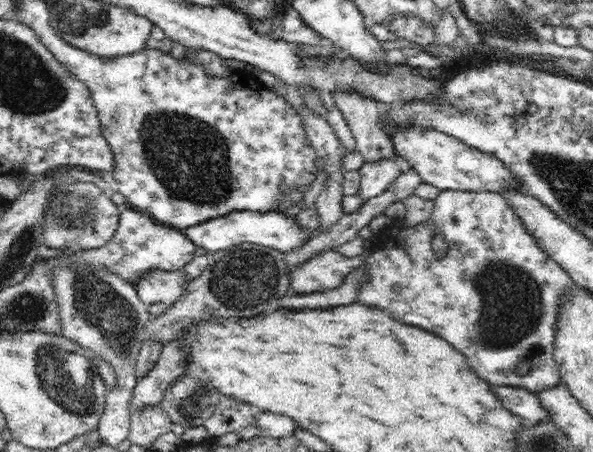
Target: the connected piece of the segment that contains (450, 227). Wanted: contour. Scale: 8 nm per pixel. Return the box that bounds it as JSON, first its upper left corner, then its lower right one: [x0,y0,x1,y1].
[355,191,571,395]

